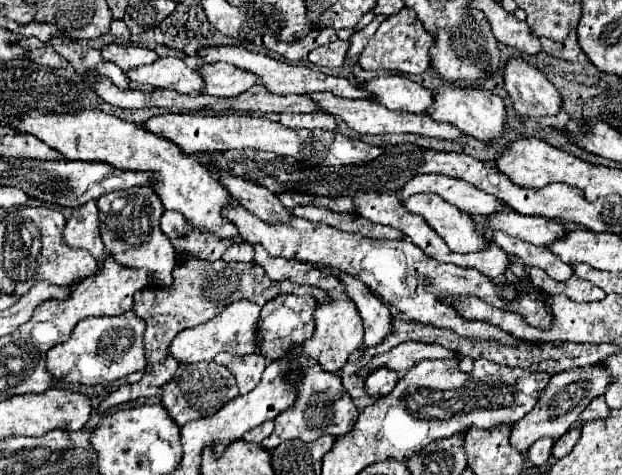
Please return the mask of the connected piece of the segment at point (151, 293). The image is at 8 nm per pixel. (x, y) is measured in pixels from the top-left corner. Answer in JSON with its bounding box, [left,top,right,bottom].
[99,257,277,411]

